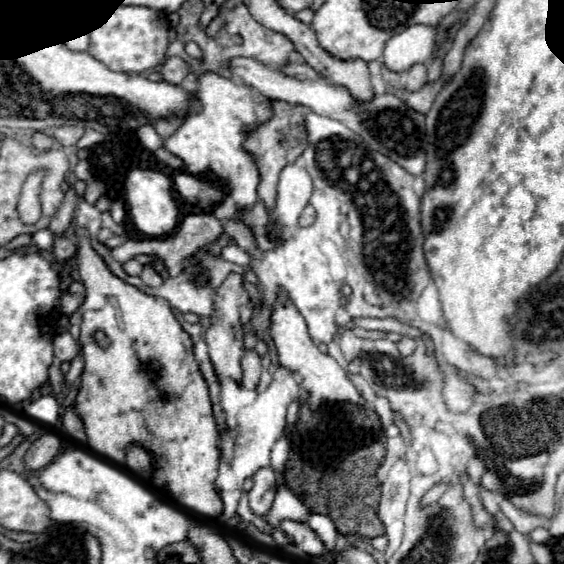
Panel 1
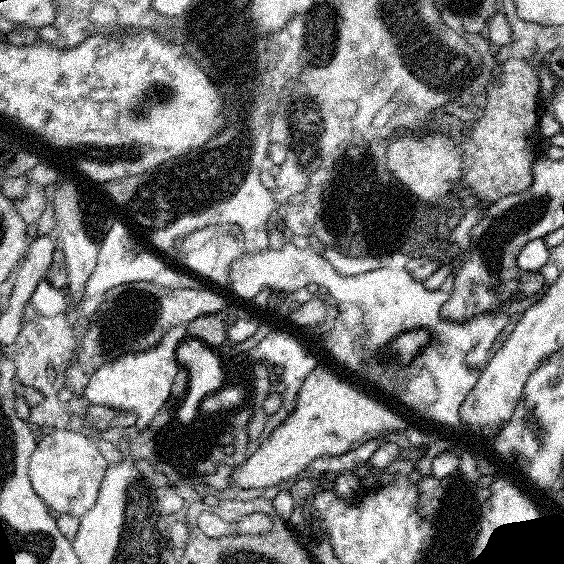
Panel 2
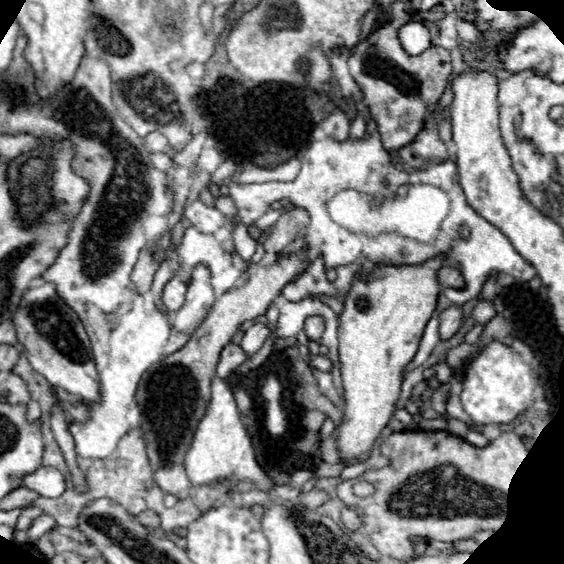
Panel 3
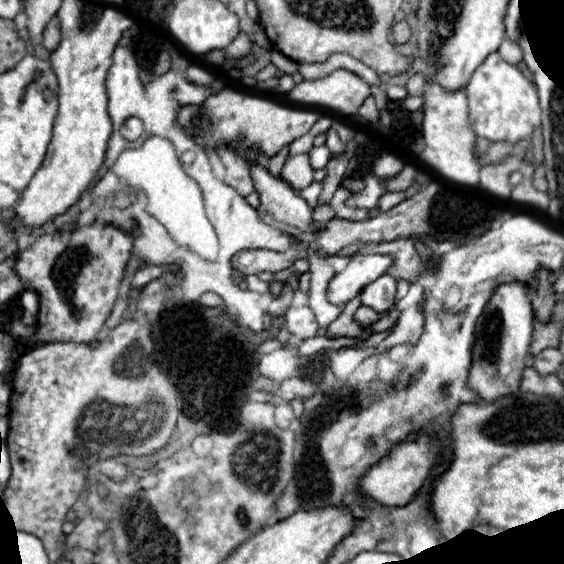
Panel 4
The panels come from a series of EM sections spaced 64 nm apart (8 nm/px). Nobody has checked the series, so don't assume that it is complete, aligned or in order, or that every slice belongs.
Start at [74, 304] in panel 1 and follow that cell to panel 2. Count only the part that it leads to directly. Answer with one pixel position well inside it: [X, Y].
[346, 484]

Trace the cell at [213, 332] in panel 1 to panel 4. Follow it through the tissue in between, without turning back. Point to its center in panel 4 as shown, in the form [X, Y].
[460, 205]

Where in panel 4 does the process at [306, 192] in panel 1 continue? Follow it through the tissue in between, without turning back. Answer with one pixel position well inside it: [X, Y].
[363, 270]

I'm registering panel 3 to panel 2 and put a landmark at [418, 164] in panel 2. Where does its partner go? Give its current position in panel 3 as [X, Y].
[269, 51]

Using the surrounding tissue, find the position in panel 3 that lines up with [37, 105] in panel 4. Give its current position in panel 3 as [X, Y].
[547, 184]

